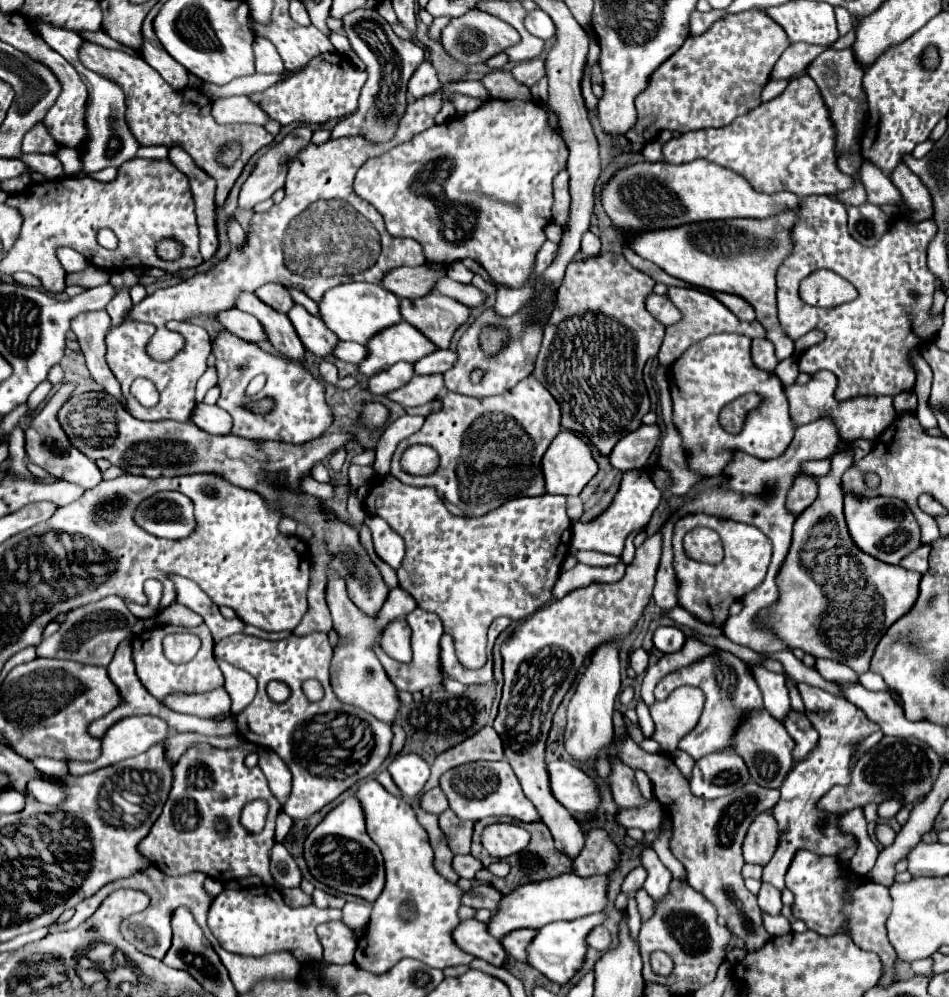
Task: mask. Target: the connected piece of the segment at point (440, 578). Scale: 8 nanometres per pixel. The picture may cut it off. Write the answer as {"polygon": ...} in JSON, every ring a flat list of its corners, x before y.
{"polygon":[[390,473,386,477,370,479,368,487,364,511,382,517,406,543,406,557,398,569,400,587,416,599,418,607,438,613,444,623,444,633,454,639,456,657,466,669,484,667,486,631,496,617,506,615,520,621,554,599,552,587,560,577,560,567,568,555,572,537,572,521,566,515,564,495,546,493,542,497,512,499,482,517,456,517,446,509,432,487,404,485]]}

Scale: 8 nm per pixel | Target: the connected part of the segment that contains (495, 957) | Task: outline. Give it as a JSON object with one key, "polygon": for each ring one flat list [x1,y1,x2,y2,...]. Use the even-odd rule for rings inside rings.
{"polygon":[[478,919,462,921,458,925,458,929,454,931,454,941,458,943,460,949,464,949,466,953,470,953,478,959,488,961,490,965,506,967,508,953,504,951,500,941,488,933,488,927,484,923,480,923]]}

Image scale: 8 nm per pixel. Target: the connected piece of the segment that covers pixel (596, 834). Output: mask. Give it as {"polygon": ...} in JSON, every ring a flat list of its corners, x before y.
{"polygon":[[594,827,586,835,586,843,574,859,574,873,580,877,612,873,620,867,620,849,606,829]]}

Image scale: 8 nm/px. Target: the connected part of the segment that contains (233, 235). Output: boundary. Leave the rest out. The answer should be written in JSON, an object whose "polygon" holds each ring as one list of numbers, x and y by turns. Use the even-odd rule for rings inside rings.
{"polygon":[[230,221,228,225,228,235,230,235,230,241,236,243,236,247,242,247,246,243,246,231,238,225,238,221]]}

